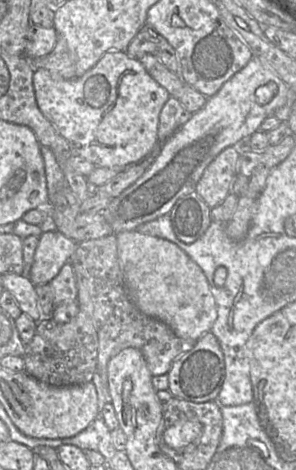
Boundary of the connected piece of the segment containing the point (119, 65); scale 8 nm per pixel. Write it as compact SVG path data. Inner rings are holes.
M123 51L105 53L95 66L82 77L62 79L46 69L36 69L33 87L37 105L42 114L66 139L74 155L97 168L129 168L149 156L158 142L158 126L161 110L171 97L147 72L143 64Z

